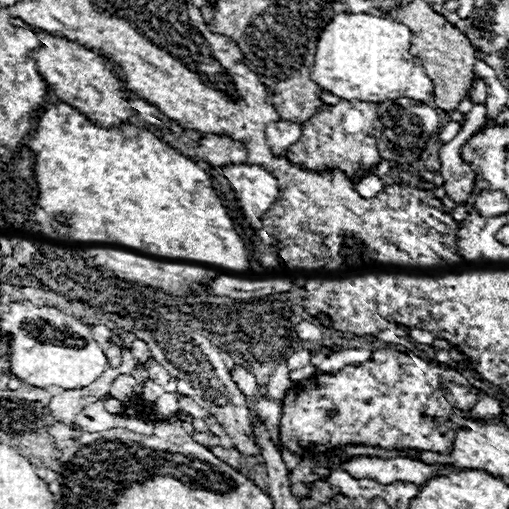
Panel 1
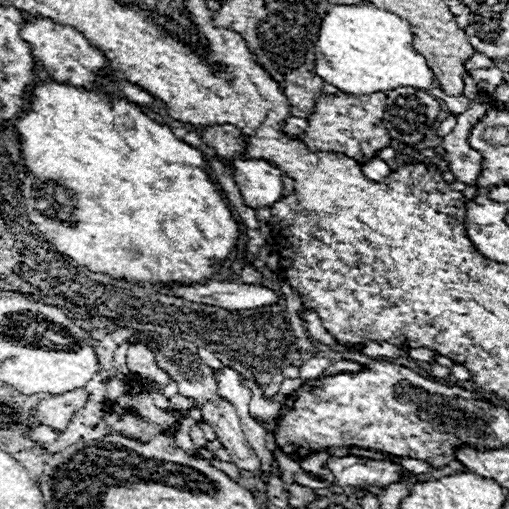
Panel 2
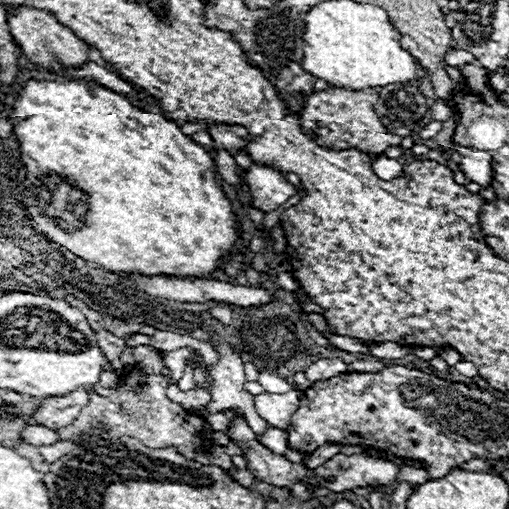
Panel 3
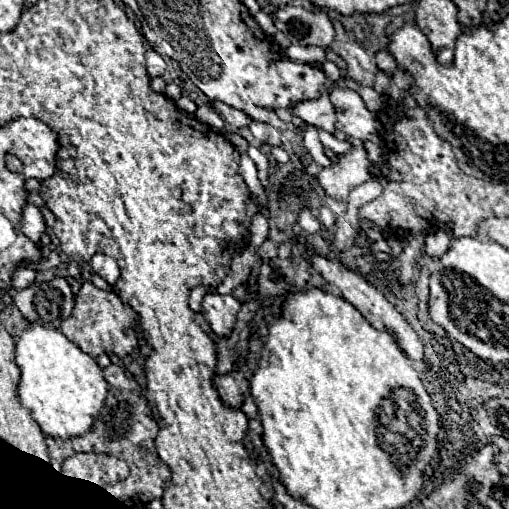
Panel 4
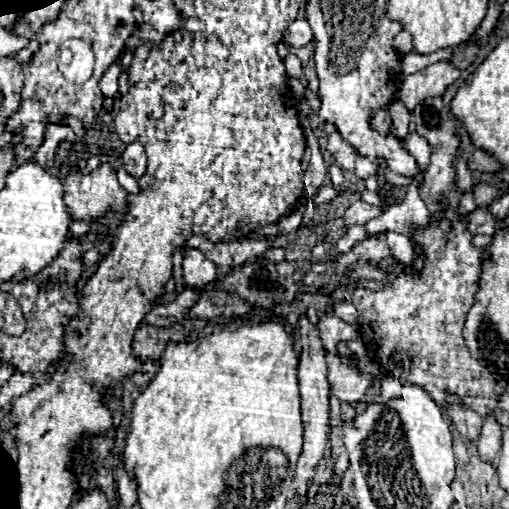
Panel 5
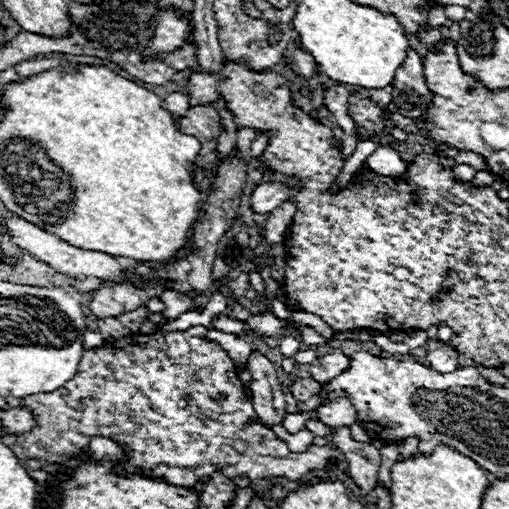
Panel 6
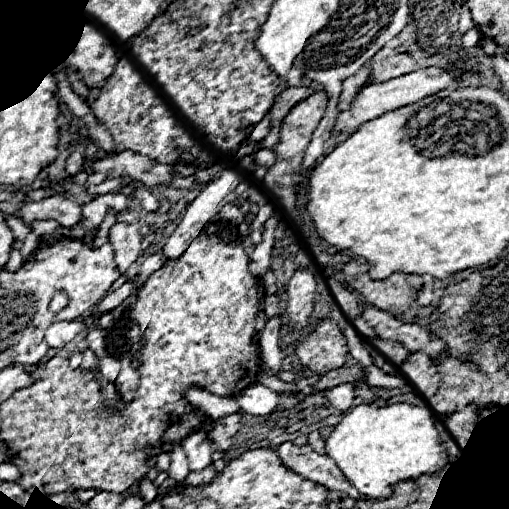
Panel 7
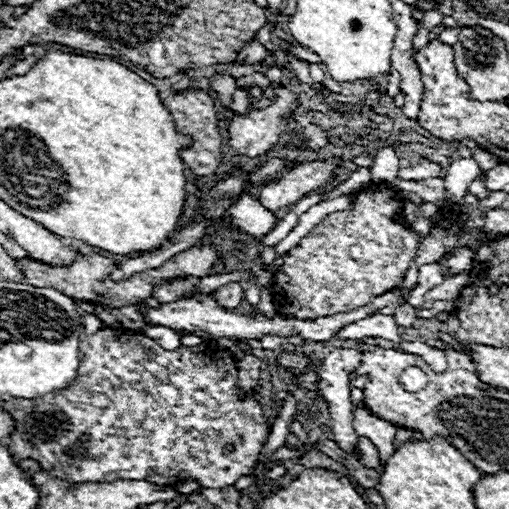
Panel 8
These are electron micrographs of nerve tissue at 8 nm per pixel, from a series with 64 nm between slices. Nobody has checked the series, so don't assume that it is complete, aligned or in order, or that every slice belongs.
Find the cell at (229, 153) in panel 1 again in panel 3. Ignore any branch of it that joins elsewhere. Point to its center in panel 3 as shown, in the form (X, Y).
(225, 137)

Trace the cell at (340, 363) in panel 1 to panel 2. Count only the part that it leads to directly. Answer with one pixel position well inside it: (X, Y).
(339, 367)

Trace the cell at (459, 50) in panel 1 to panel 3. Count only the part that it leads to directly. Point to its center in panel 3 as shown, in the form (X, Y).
(415, 13)

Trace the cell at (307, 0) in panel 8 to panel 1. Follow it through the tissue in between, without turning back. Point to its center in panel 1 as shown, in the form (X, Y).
(358, 57)

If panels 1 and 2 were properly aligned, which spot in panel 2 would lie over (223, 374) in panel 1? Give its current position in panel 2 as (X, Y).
(217, 384)

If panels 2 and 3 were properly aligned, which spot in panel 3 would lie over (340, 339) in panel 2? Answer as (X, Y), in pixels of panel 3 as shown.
(349, 340)

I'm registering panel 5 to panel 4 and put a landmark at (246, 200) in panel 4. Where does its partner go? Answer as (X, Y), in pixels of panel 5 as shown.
(288, 204)

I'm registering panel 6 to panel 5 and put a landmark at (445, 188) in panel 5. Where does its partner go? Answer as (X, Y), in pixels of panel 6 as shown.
(259, 457)

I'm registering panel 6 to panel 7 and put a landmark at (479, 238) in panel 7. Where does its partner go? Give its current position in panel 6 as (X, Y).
(103, 87)

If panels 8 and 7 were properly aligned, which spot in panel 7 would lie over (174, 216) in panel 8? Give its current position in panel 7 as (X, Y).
(327, 219)

